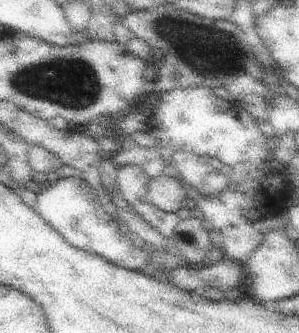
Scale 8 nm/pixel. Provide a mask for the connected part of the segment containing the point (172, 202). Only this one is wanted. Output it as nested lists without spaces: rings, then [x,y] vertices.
[[[166,173],[154,175],[149,183],[148,197],[156,207],[176,213],[182,206],[190,203],[186,187],[182,181]]]

